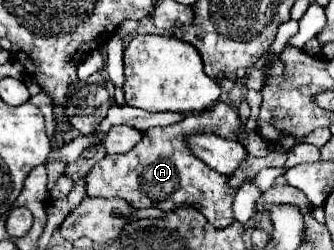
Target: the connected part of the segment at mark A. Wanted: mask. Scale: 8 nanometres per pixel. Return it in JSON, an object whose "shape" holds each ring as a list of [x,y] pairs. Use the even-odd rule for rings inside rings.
{"shape":[[[218,103],[214,109],[204,113],[192,113],[170,127],[148,129],[142,141],[132,151],[122,155],[106,155],[104,159],[94,163],[94,167],[86,173],[84,179],[86,197],[120,197],[134,209],[158,207],[162,211],[172,211],[184,205],[192,205],[202,211],[202,215],[214,227],[228,227],[230,223],[234,223],[234,213],[230,211],[236,187],[228,187],[228,177],[218,175],[218,171],[206,167],[206,163],[192,155],[192,151],[186,147],[184,133],[216,131],[224,139],[236,139],[234,131],[238,129],[240,121],[242,119],[228,103]]]}

